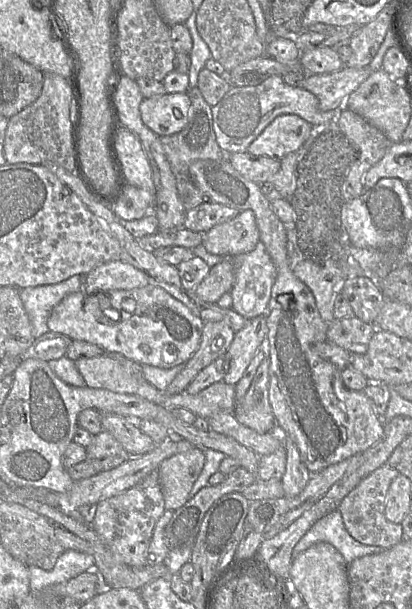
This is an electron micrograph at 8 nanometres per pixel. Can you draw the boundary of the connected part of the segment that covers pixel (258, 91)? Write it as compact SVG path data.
M273 75L265 79L262 83L255 86L231 87L221 101L211 108L213 119L213 130L216 141L226 154L246 152L249 145L262 133L262 131L279 115L294 114L303 118L313 125L314 132L317 135L331 128L331 122L339 112L343 110L321 111L319 109L319 101L311 92L286 84L281 76Z

